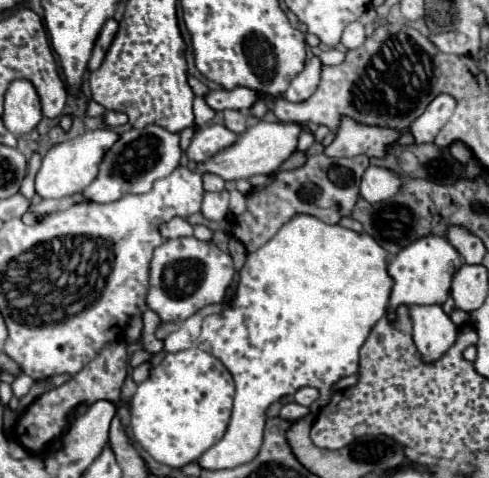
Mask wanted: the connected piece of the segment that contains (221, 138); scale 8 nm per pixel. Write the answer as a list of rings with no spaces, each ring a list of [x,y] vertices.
[[[209,123],[209,125],[201,127],[201,131],[195,133],[195,137],[187,149],[187,157],[197,163],[207,161],[215,153],[231,147],[235,141],[237,141],[237,133],[229,131],[227,127],[223,127],[219,123]]]

